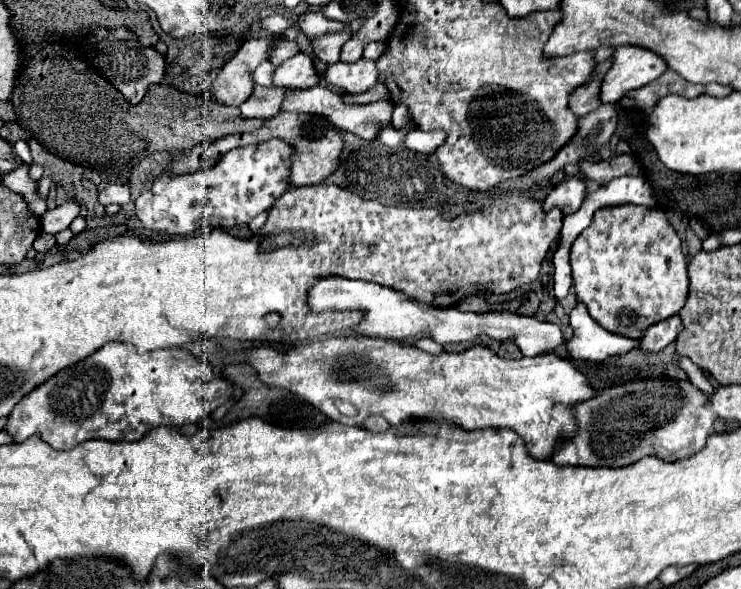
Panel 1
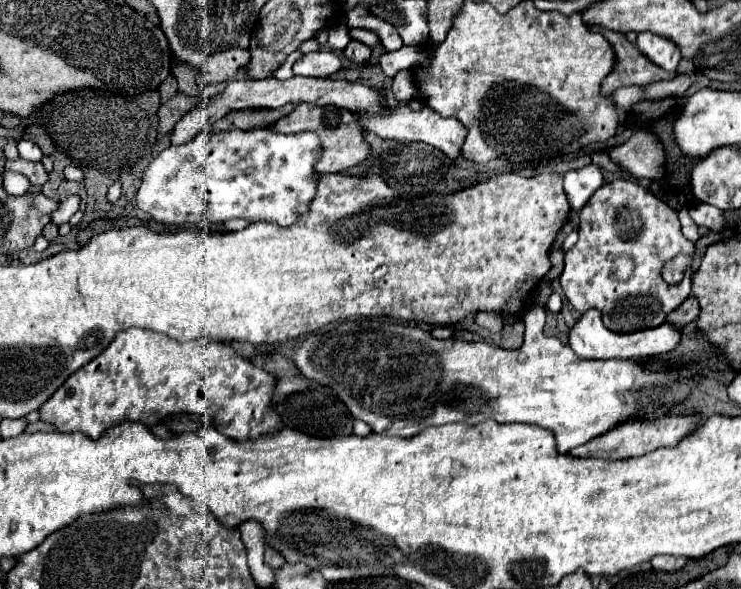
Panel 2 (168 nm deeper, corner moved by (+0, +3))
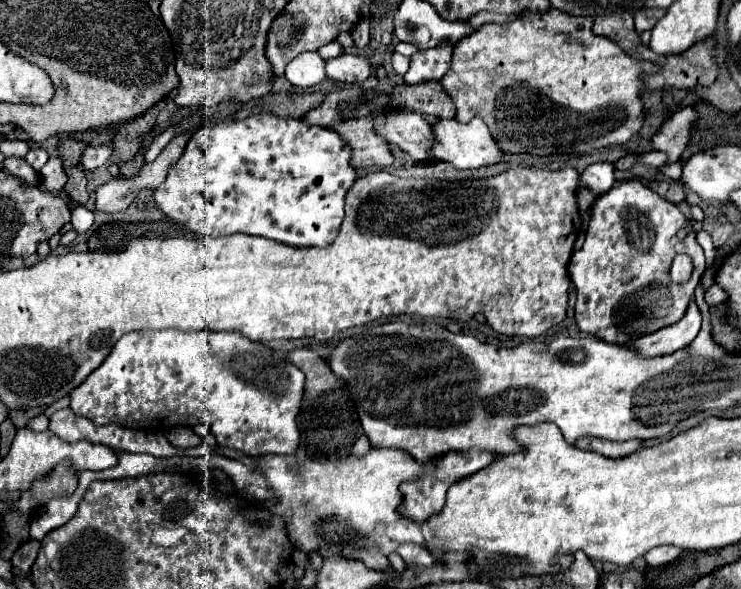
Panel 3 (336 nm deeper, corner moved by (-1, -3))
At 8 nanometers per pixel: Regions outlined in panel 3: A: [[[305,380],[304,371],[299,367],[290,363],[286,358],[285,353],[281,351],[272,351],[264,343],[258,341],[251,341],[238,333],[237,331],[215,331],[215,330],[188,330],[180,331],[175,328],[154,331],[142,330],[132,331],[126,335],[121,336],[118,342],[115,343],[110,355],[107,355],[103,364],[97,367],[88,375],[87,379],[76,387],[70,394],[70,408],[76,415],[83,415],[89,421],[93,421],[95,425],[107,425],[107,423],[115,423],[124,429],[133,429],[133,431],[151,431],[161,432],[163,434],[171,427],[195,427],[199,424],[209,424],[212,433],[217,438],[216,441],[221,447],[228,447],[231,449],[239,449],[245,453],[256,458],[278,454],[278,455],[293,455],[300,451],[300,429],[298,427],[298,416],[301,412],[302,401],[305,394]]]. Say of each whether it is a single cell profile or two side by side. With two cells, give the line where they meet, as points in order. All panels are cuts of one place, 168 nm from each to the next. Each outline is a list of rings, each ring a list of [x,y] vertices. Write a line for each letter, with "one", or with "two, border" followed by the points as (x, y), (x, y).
A: one

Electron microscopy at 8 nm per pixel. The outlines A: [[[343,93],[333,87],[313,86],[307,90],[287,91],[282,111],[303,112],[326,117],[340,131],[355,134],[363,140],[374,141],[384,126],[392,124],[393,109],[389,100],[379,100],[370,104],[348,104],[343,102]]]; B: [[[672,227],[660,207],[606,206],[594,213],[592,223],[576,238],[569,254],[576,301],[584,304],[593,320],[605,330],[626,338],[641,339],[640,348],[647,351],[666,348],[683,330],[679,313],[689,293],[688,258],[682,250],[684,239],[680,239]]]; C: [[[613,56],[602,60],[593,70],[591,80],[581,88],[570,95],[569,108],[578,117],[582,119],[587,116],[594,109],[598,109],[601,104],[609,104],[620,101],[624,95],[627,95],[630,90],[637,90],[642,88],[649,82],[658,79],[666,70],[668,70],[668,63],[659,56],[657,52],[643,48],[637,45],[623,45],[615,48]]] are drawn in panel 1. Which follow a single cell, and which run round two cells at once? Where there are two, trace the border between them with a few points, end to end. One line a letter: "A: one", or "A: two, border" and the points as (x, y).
A: one
B: two, border (678, 314), (675, 313), (669, 318), (653, 323), (644, 332), (641, 339)
C: two, border (612, 56), (612, 63), (603, 77), (600, 86), (599, 98), (601, 103)

